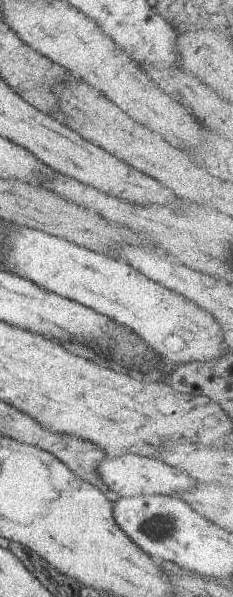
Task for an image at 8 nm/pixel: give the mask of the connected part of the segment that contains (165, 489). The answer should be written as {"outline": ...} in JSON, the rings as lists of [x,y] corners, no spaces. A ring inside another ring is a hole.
{"outline":[[[122,456],[122,458],[104,458],[97,466],[101,482],[106,484],[112,493],[120,497],[139,497],[142,494],[168,495],[172,492],[183,492],[194,487],[196,480],[188,478],[182,472],[174,472],[168,464],[160,460],[140,458],[140,456]]]}

